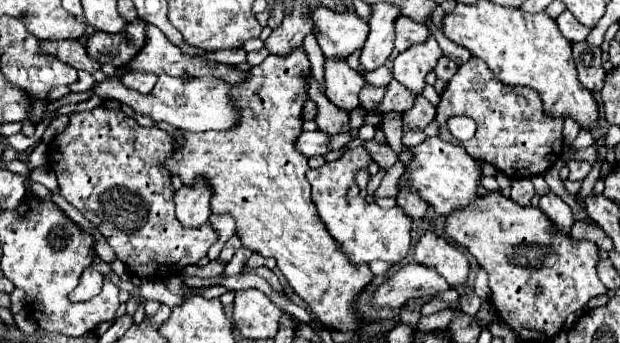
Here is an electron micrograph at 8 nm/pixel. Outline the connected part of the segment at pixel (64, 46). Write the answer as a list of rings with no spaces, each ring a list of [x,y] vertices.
[[[48,40],[48,42],[42,42],[42,50],[46,50],[48,54],[54,54],[62,62],[72,64],[76,70],[84,70],[92,74],[100,68],[100,62],[92,60],[84,44],[78,40],[54,40],[54,42]]]

